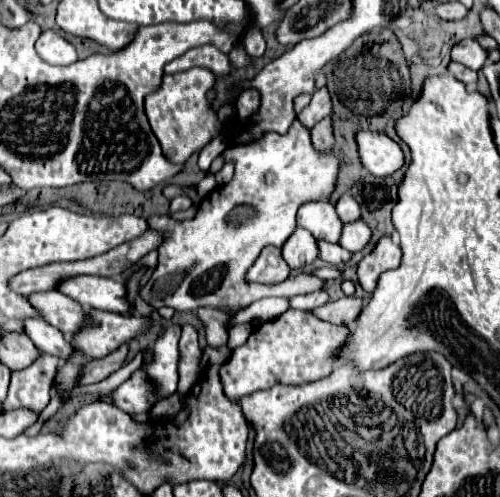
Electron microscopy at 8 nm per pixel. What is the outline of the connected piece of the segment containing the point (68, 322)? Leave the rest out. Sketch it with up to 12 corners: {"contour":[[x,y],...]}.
{"contour":[[58,290],[28,300],[64,336],[84,324],[84,308]]}

